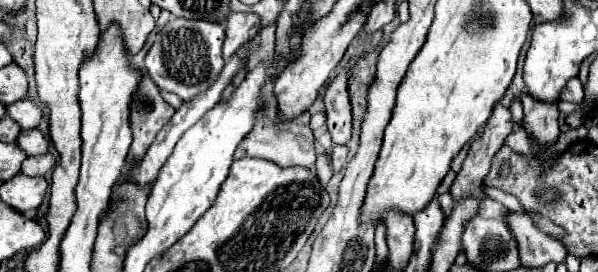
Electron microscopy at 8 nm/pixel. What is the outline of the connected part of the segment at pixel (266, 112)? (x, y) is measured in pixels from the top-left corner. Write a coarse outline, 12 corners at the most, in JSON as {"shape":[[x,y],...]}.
{"shape":[[273,81],[235,159],[313,169],[309,111],[281,120]]}

